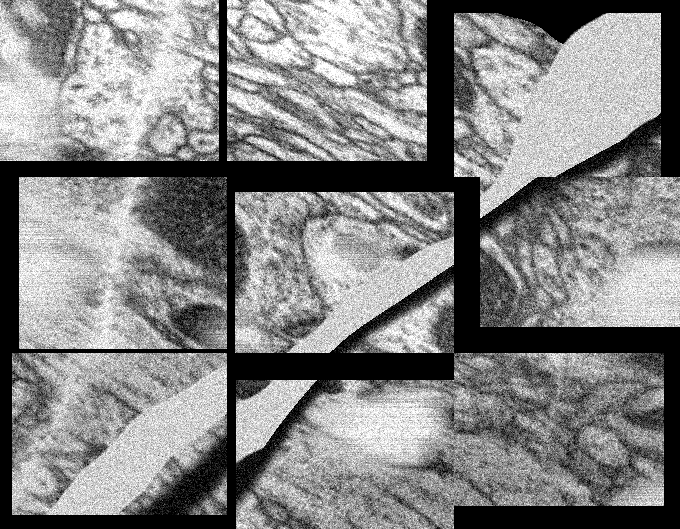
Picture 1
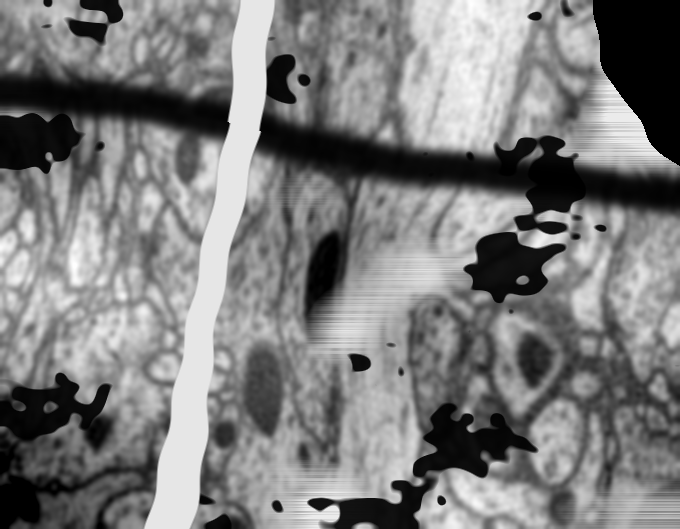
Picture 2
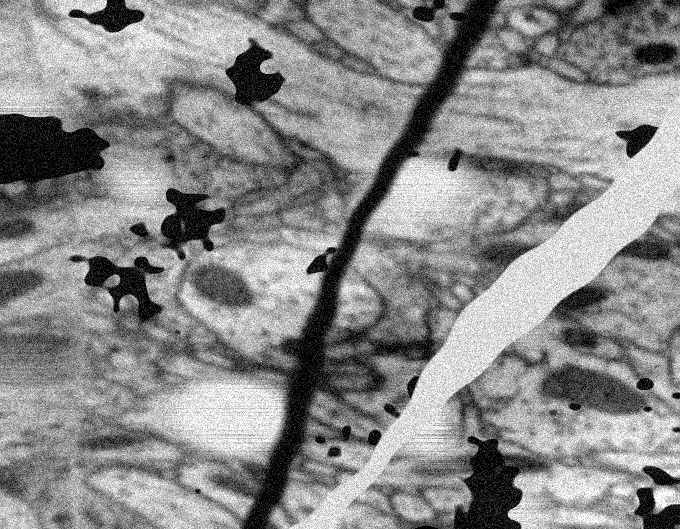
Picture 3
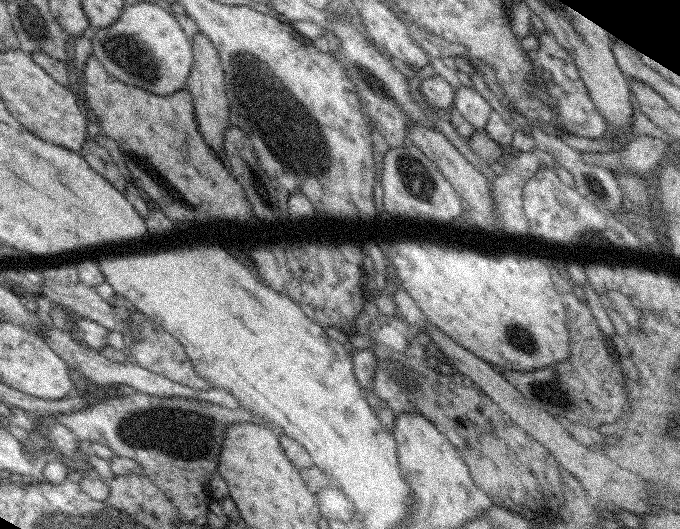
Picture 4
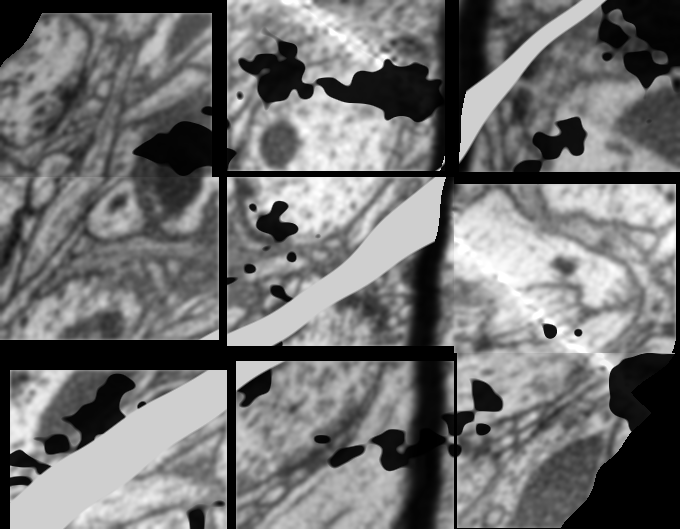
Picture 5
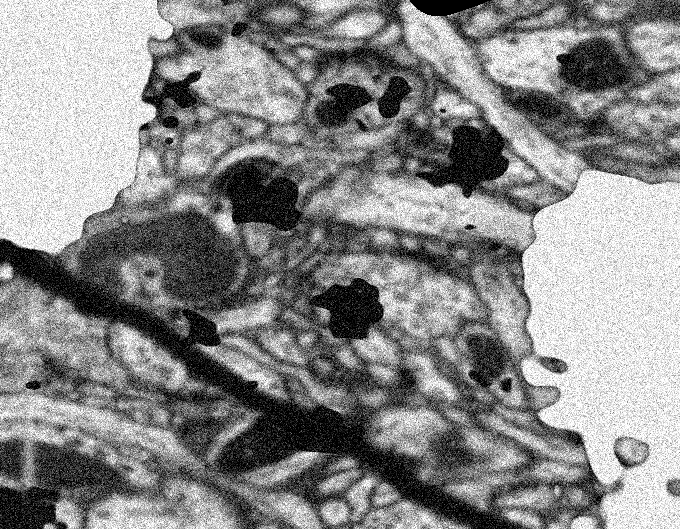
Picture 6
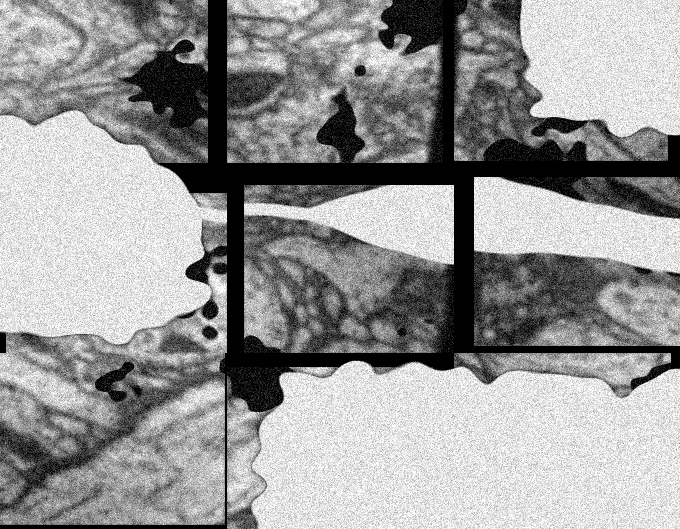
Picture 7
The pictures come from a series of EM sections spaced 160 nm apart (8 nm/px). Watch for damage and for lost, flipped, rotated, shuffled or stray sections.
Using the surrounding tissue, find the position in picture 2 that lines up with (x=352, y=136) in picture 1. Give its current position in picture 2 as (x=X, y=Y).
(x=90, y=161)

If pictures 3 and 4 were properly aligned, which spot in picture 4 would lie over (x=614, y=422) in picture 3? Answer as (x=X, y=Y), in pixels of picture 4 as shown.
(x=273, y=55)

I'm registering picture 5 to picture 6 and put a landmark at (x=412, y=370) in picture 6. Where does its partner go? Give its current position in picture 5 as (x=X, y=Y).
(x=201, y=324)

